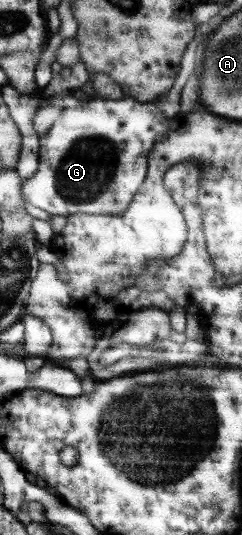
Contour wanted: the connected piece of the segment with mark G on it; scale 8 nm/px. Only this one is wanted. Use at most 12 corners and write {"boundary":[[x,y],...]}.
{"boundary":[[42,97],[25,202],[121,215],[172,126],[156,103]]}

